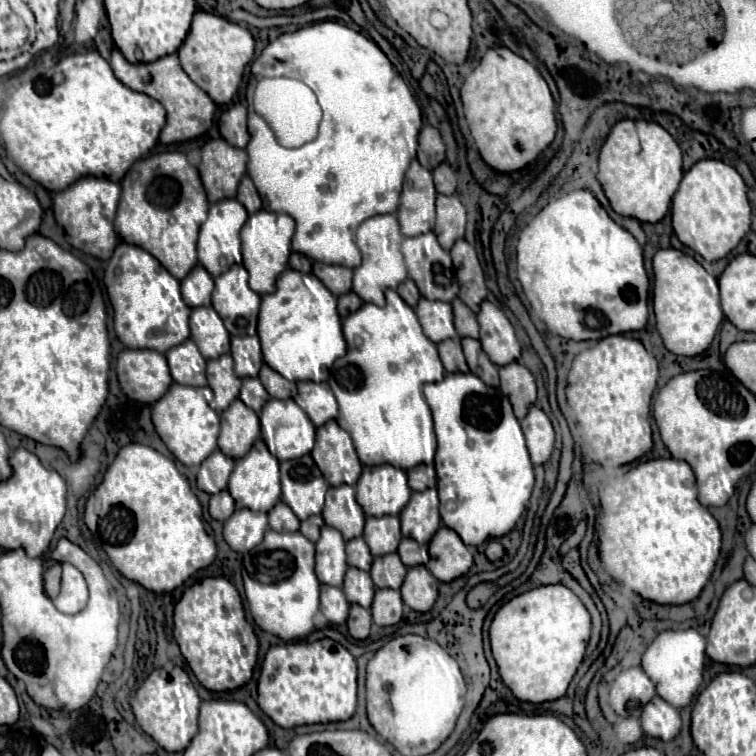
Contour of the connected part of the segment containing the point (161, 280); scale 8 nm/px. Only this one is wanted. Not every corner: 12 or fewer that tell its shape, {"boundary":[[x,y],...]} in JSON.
{"boundary":[[120,242],[104,284],[128,348],[190,338],[180,282]]}

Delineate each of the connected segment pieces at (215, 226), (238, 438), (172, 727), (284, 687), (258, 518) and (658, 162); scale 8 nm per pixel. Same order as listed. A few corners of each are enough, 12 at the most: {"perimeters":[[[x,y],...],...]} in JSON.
{"perimeters":[[[214,202],[198,236],[198,262],[216,278],[240,258],[246,208]],[[236,398],[220,412],[218,448],[236,460],[260,438],[258,414]],[[154,670],[138,688],[138,726],[166,752],[198,732],[186,670]],[[332,638],[272,646],[258,706],[282,728],[348,720],[356,660]],[[248,508],[224,522],[224,540],[248,552],[264,538],[268,516]],[[620,120],[600,148],[612,210],[664,218],[683,174],[656,122]]]}

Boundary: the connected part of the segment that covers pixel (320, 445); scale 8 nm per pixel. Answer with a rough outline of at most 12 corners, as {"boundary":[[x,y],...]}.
{"boundary":[[330,420],[312,458],[330,486],[354,486],[362,464],[352,438]]}

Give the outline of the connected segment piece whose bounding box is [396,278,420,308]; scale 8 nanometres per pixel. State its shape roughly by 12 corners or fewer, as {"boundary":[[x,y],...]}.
{"boundary":[[408,278],[396,290],[408,306],[416,306],[420,292]]}

